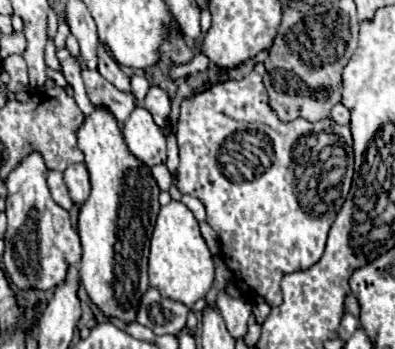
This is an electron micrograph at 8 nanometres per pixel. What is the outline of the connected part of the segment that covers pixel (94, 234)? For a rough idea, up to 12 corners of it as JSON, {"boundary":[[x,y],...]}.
{"boundary":[[96,108],[78,130],[92,192],[80,280],[136,320],[160,210],[150,168]]}

